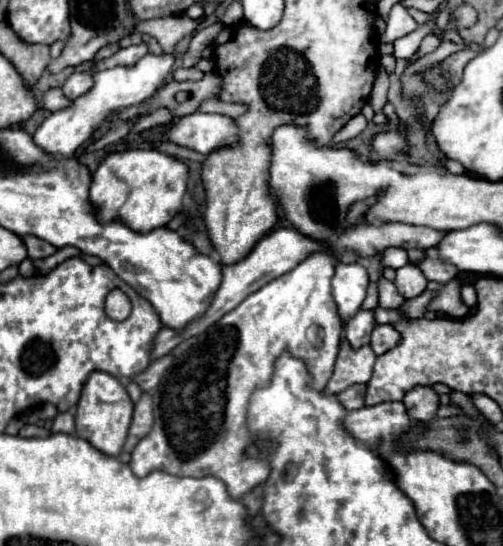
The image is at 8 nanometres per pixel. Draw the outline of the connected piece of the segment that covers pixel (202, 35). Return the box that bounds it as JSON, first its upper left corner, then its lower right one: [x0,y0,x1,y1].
[184,24,224,68]

